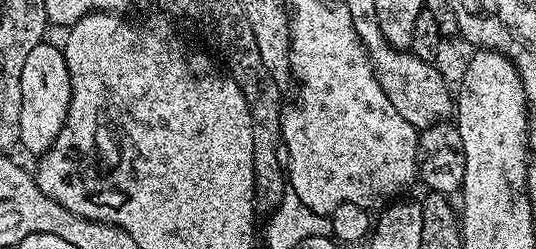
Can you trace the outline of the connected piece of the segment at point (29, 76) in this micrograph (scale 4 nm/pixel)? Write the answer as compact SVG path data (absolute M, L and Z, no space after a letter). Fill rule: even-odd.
M50 43L33 47L33 51L29 51L29 56L25 58L25 67L21 67L21 135L19 136L19 145L22 148L27 148L29 152L35 153L34 155L46 153L57 139L57 135L65 123L70 102L71 80L62 48L58 44L50 45Z

